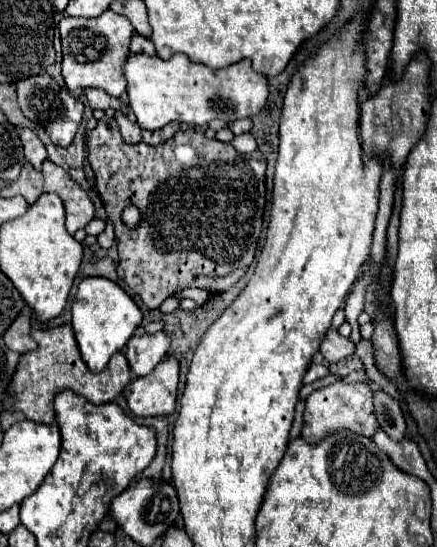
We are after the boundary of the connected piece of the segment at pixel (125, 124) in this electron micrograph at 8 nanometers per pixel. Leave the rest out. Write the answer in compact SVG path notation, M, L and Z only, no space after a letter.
M121 111L115 113L115 119L117 119L119 129L121 129L121 133L123 133L123 139L125 139L127 143L139 143L139 141L141 141L141 127L139 127L135 121L127 119Z

